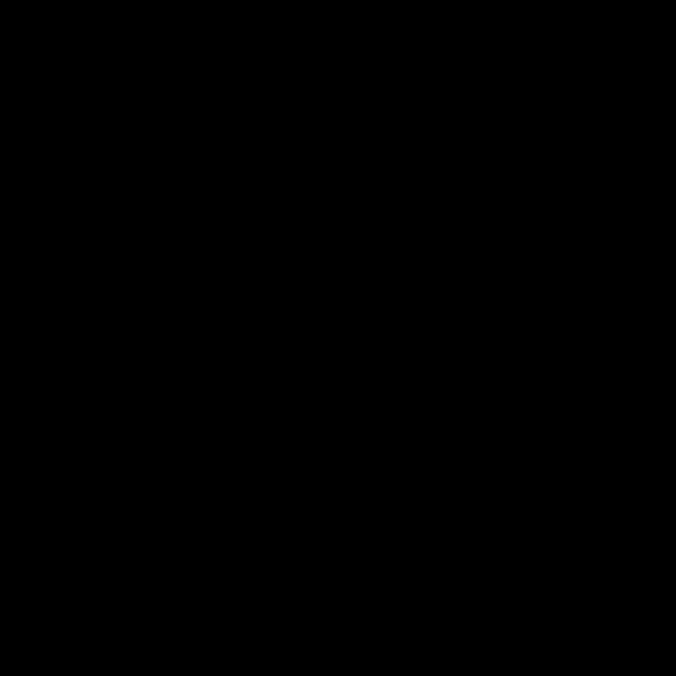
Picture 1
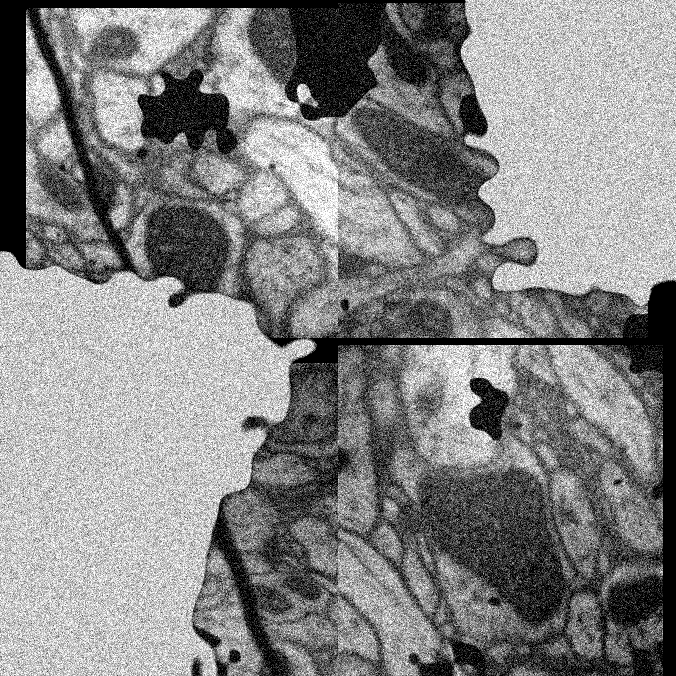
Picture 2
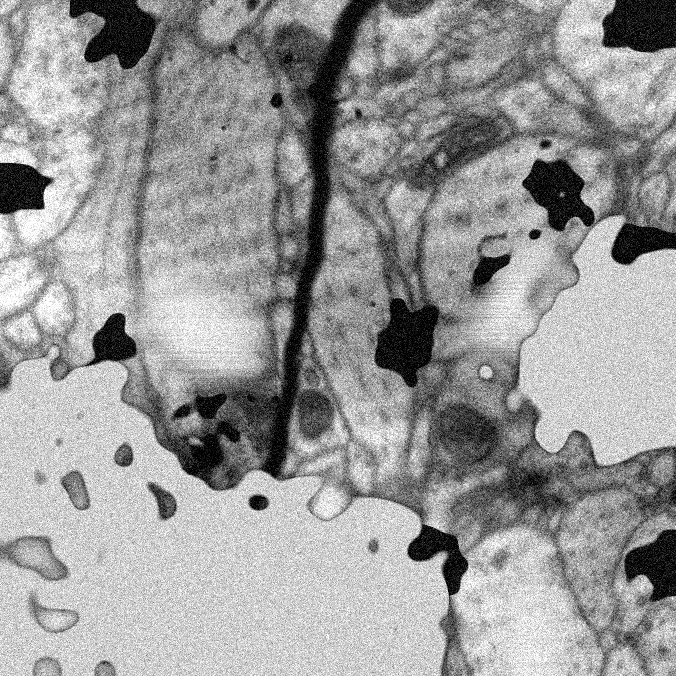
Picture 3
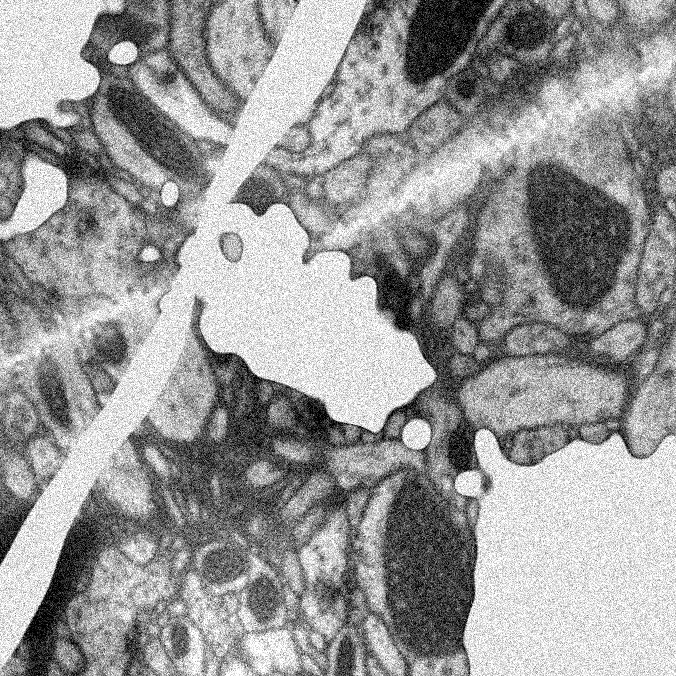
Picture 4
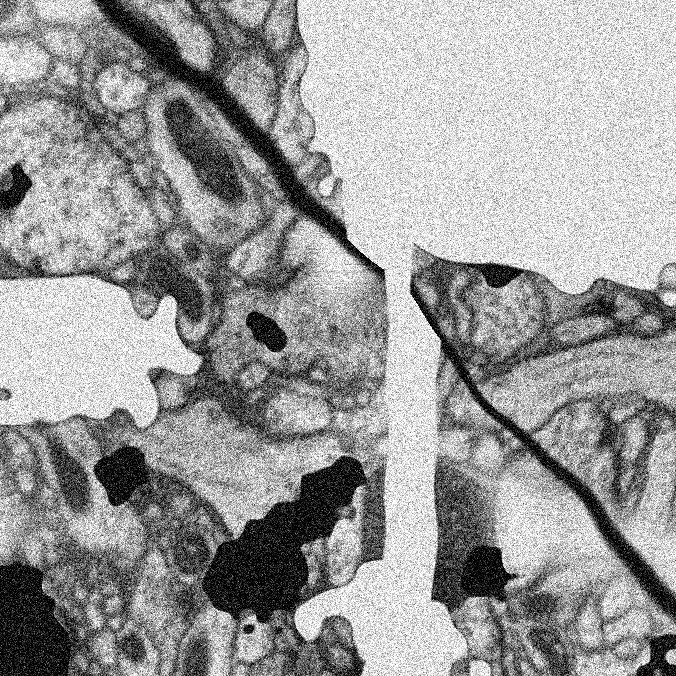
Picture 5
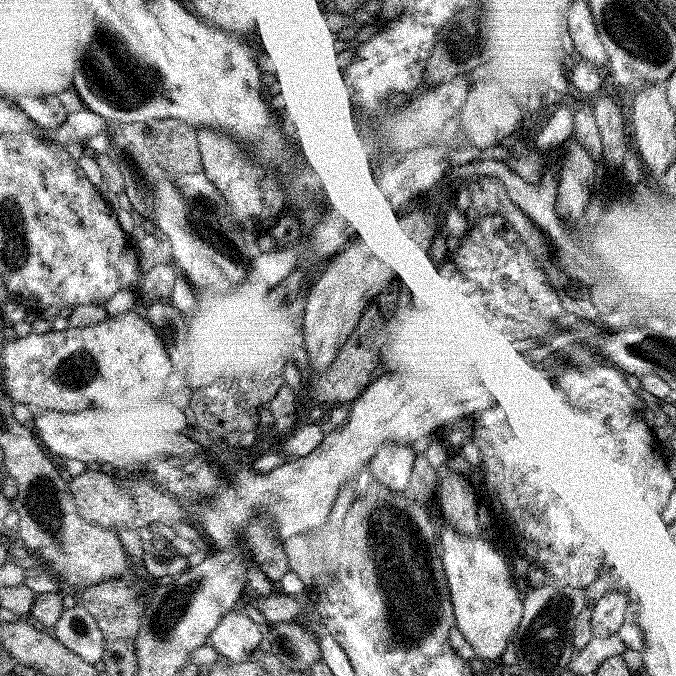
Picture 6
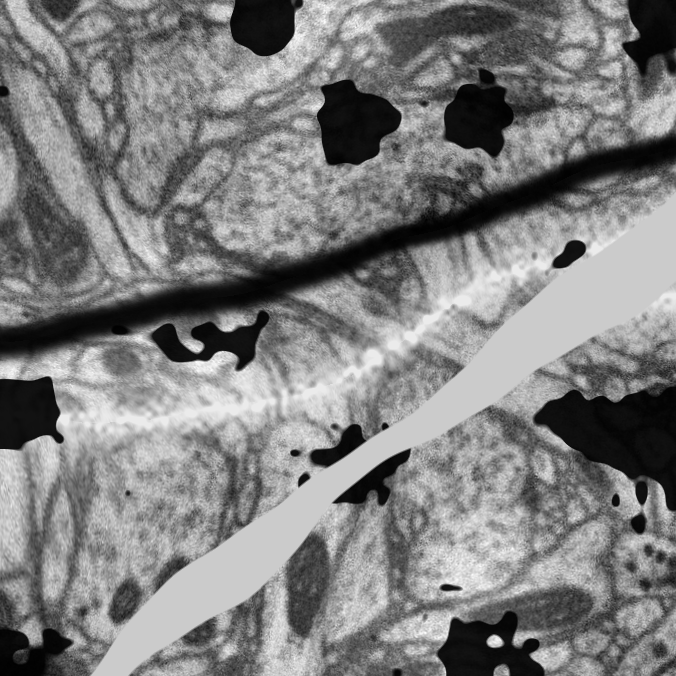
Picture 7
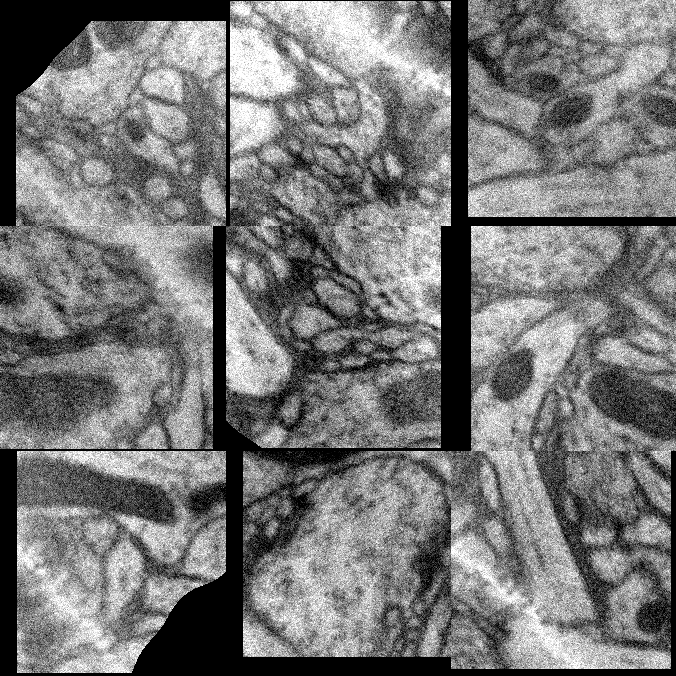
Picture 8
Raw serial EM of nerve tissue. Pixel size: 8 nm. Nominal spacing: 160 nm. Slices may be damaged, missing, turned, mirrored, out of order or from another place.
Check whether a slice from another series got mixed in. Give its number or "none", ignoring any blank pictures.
3

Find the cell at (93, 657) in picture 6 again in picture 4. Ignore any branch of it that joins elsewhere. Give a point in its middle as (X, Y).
(184, 643)

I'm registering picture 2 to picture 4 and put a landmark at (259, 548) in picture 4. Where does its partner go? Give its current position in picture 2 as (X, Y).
(315, 564)

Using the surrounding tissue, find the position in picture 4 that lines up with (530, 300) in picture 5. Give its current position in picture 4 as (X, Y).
(523, 291)

